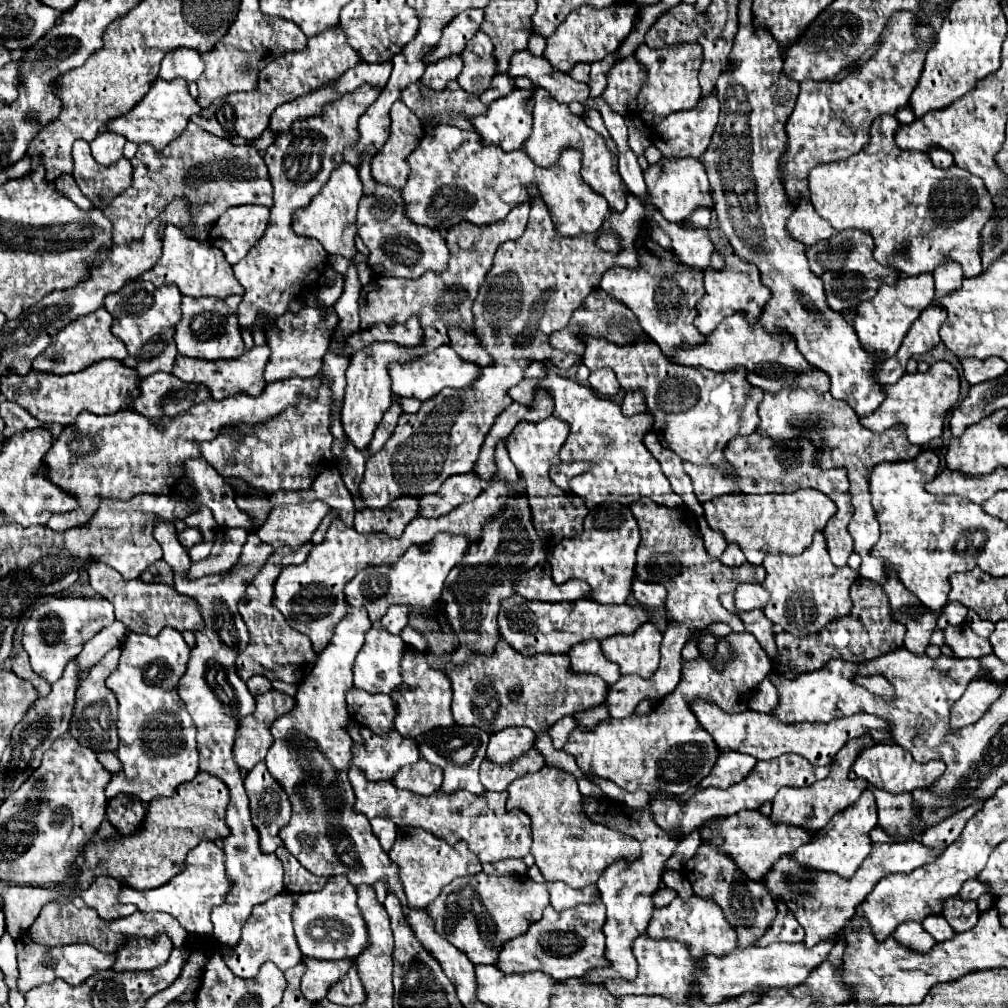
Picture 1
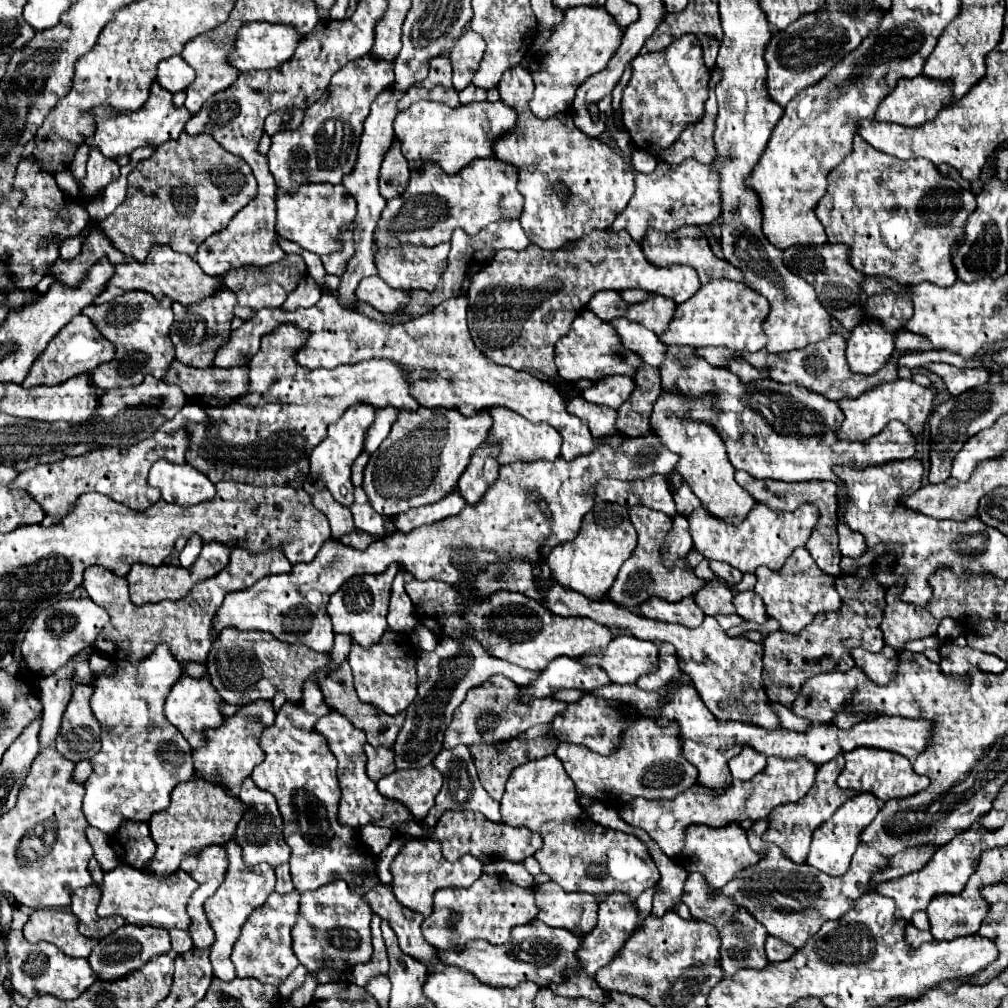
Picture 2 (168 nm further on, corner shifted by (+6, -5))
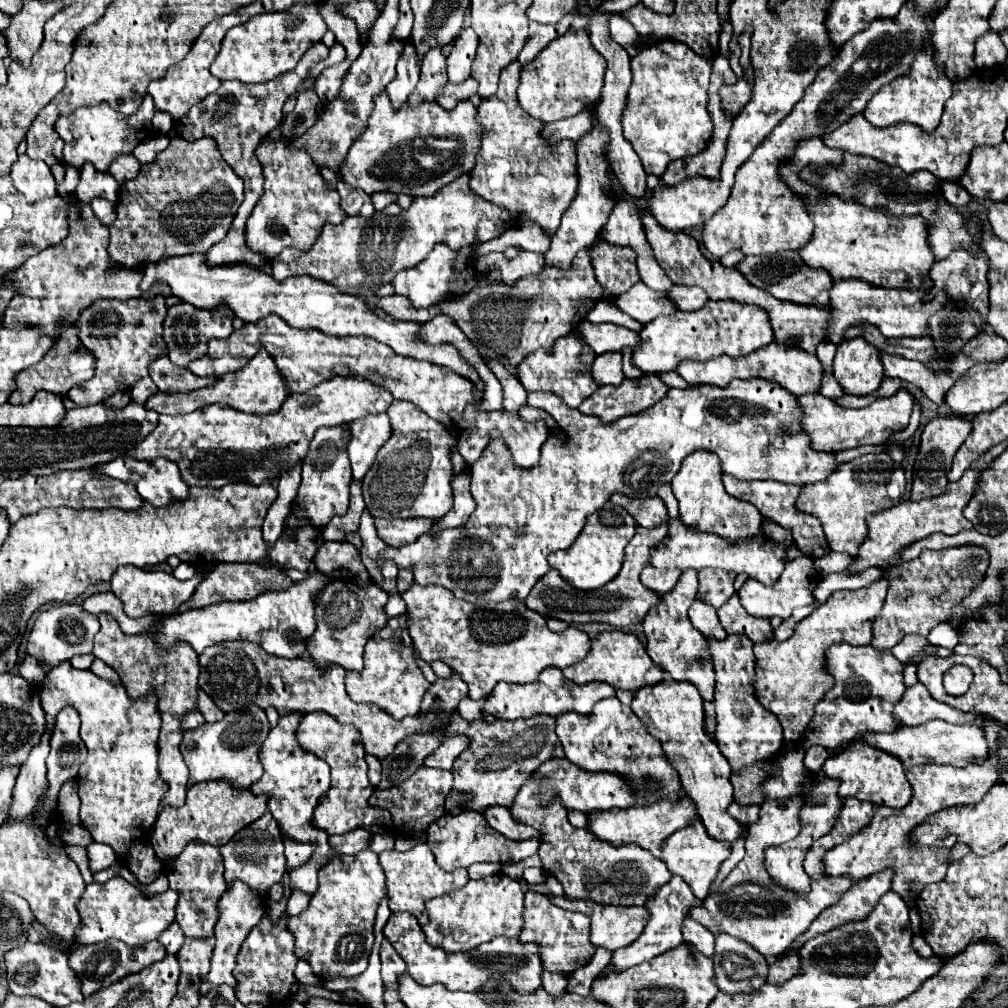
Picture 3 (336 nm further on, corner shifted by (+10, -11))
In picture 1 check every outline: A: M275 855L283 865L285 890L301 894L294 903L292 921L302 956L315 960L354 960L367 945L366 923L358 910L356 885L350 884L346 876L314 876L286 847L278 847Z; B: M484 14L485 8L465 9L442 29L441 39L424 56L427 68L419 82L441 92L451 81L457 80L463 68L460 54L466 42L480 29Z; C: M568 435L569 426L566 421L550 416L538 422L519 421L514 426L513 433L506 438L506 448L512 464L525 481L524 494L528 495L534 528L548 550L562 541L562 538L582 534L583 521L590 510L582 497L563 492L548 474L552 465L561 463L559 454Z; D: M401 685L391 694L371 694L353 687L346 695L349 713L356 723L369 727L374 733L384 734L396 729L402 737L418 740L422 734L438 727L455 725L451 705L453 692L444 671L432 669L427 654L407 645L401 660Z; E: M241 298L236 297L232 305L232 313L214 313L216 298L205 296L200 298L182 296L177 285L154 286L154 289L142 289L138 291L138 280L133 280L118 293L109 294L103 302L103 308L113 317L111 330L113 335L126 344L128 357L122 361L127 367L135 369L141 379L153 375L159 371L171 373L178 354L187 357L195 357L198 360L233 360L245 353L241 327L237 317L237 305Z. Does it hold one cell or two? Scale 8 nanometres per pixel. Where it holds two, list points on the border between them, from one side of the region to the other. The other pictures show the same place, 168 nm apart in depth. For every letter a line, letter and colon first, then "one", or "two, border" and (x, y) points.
A: two, border (333, 876), (321, 888), (313, 892), (301, 894)
B: two, border (459, 56), (445, 56), (426, 65)
C: one
D: two, border (390, 694), (389, 697), (394, 706), (393, 728)
E: two, border (183, 296), (180, 300), (181, 319), (176, 324), (173, 335), (173, 341), (179, 353)

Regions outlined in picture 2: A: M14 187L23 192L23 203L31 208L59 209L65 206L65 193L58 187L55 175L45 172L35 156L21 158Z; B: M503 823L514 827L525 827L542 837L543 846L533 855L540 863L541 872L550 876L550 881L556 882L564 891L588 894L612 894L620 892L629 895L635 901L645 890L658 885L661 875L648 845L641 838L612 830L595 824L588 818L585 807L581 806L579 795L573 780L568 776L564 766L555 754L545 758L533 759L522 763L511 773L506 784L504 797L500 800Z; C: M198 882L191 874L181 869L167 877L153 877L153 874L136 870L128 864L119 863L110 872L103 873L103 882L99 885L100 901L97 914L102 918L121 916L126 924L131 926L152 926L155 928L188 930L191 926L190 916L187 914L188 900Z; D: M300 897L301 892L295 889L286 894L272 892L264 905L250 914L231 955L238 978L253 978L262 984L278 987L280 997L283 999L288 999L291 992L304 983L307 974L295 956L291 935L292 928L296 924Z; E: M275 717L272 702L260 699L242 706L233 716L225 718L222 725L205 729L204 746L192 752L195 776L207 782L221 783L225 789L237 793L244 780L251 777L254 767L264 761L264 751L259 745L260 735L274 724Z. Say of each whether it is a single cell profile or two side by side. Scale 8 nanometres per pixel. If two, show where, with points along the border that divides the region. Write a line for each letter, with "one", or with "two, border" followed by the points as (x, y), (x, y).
A: one
B: one
C: one
D: two, border (299, 965), (287, 976), (279, 987)
E: one

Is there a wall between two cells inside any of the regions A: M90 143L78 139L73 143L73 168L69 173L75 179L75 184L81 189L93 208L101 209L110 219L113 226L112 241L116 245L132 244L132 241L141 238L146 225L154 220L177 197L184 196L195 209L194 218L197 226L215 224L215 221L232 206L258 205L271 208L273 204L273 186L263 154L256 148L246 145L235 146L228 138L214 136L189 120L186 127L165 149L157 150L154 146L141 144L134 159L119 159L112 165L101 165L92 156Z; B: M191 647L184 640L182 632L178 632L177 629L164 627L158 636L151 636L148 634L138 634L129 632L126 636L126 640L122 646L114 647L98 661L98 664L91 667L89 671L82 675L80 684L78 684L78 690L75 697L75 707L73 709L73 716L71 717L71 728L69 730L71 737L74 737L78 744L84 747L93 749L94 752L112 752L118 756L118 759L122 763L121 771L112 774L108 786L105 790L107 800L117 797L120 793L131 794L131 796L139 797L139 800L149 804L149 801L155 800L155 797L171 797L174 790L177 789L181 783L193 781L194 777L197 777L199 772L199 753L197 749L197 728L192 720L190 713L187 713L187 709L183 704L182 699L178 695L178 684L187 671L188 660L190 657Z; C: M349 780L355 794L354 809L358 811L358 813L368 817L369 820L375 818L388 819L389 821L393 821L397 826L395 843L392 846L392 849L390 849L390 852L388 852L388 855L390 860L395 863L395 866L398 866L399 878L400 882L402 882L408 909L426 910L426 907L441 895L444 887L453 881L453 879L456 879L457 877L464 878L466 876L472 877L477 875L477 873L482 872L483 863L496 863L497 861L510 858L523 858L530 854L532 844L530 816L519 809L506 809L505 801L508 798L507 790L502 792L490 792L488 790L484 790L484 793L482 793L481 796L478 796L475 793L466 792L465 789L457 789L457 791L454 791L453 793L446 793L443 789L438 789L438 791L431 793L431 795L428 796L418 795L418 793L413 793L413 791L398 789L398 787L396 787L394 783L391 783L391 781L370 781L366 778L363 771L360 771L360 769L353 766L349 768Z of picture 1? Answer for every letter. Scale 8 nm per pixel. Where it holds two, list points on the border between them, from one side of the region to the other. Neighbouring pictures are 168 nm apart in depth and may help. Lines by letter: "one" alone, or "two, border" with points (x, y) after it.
A: two, border (130, 160), (129, 163), (132, 170), (130, 183), (103, 210)
B: two, border (121, 646), (118, 663), (105, 681), (118, 705), (118, 745), (114, 752)
C: two, border (397, 828), (405, 825), (419, 826), (449, 844), (463, 840), (482, 864)

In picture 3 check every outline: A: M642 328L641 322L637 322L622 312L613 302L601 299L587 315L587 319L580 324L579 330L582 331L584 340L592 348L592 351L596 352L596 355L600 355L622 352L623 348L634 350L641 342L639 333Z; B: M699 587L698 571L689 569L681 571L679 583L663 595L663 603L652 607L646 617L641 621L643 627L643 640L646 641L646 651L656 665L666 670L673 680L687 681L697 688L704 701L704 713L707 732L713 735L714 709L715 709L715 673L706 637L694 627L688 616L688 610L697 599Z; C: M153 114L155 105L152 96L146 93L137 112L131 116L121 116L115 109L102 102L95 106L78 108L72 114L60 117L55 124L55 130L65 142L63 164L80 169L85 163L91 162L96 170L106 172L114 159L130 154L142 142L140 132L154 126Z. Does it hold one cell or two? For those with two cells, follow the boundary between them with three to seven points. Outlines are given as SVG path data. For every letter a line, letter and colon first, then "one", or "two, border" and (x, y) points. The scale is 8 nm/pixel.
A: two, border (586, 319), (593, 322), (616, 323), (629, 327), (638, 333)
B: one
C: one

